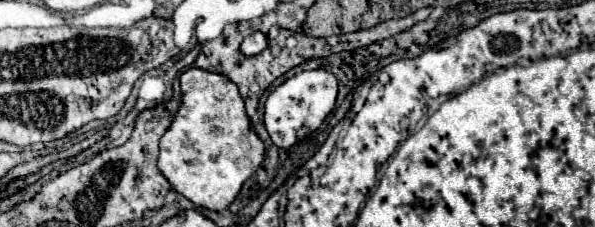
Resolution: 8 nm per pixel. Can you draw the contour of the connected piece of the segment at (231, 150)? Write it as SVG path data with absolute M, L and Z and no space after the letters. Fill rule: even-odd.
M188 69L180 75L180 89L182 105L178 109L178 115L174 117L174 123L160 139L158 169L168 179L172 189L184 195L194 205L210 211L224 211L240 193L242 183L260 167L264 159L264 145L260 137L254 133L250 119L246 117L244 101L238 93L238 87L224 75L208 73L202 69Z

